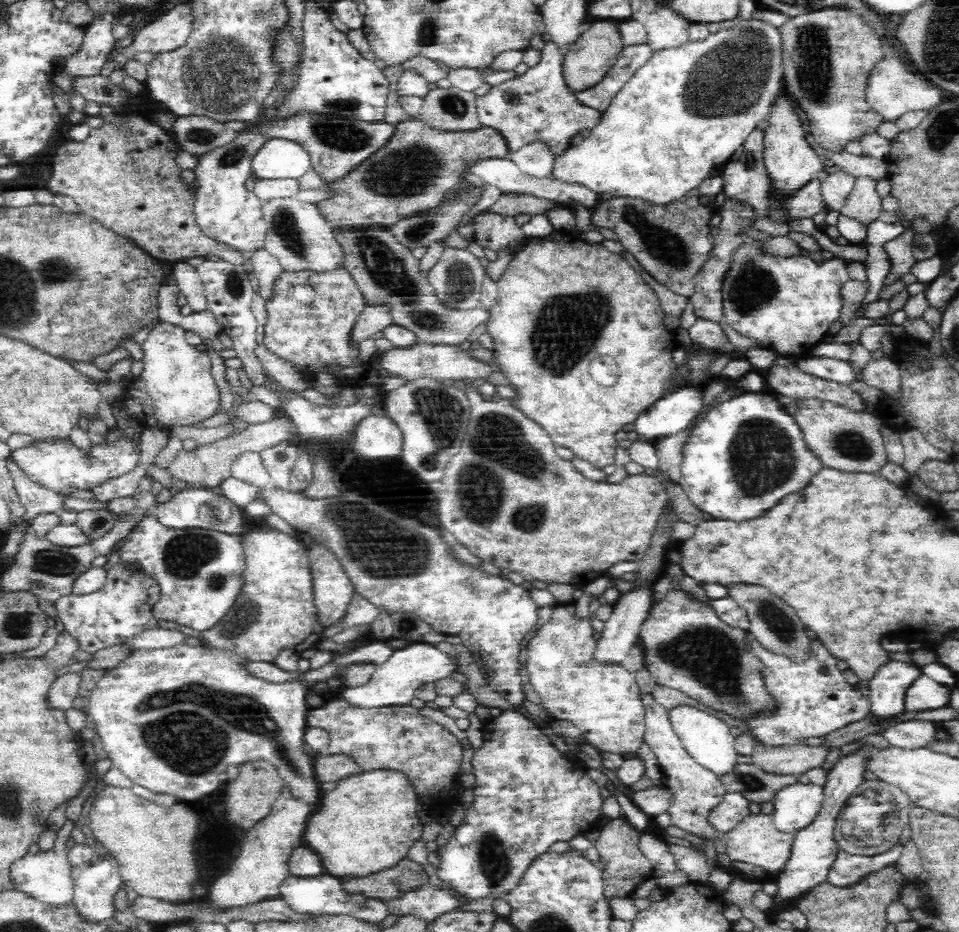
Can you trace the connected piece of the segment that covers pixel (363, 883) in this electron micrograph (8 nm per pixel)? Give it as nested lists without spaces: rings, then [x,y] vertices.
[[[404,857],[396,866],[366,878],[343,879],[340,885],[348,896],[391,901],[408,891],[430,885],[430,876],[422,864]]]

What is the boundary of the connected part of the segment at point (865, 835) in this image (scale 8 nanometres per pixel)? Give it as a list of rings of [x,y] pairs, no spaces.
[[[866,780],[854,790],[835,820],[832,839],[837,849],[860,856],[876,856],[892,850],[892,846],[900,843],[904,828],[908,828],[911,803],[907,794],[899,788],[882,780]]]

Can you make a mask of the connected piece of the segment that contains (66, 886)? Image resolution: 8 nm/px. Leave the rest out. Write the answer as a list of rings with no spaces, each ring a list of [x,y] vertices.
[[[68,820],[57,832],[57,840],[50,850],[38,853],[26,853],[23,857],[12,861],[9,868],[9,877],[14,889],[30,895],[35,902],[50,903],[58,906],[73,898],[73,880],[68,856],[67,841],[74,824]]]

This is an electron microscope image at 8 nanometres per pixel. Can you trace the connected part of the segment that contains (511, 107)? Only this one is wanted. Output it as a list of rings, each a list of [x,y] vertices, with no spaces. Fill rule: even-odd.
[[[551,43],[541,50],[538,64],[529,68],[524,74],[493,86],[485,96],[477,97],[477,112],[482,126],[501,130],[510,142],[511,152],[532,142],[548,142],[557,156],[571,146],[574,135],[582,129],[592,129],[600,123],[602,114],[578,100],[577,92],[568,84],[564,75],[562,54]]]

